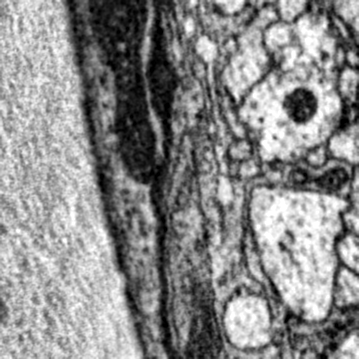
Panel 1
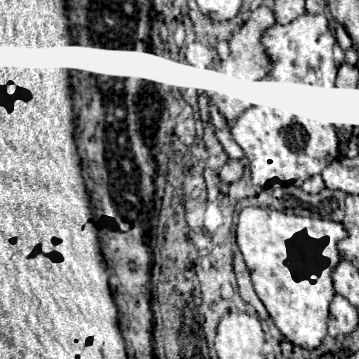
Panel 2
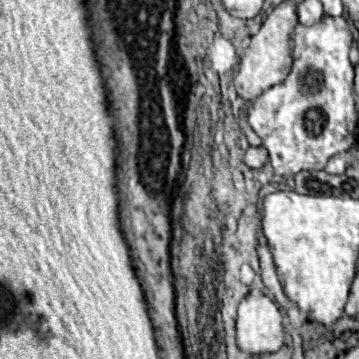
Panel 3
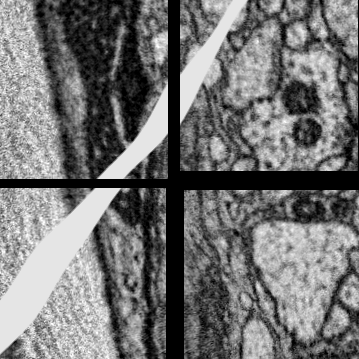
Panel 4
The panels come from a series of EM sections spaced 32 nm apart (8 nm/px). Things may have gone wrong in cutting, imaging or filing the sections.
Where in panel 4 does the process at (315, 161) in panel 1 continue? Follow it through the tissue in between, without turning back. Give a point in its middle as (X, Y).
(334, 165)

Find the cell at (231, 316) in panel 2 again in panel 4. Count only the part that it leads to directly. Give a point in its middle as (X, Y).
(259, 350)

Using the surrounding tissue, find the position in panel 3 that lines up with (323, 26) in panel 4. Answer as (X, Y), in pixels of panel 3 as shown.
(336, 2)

